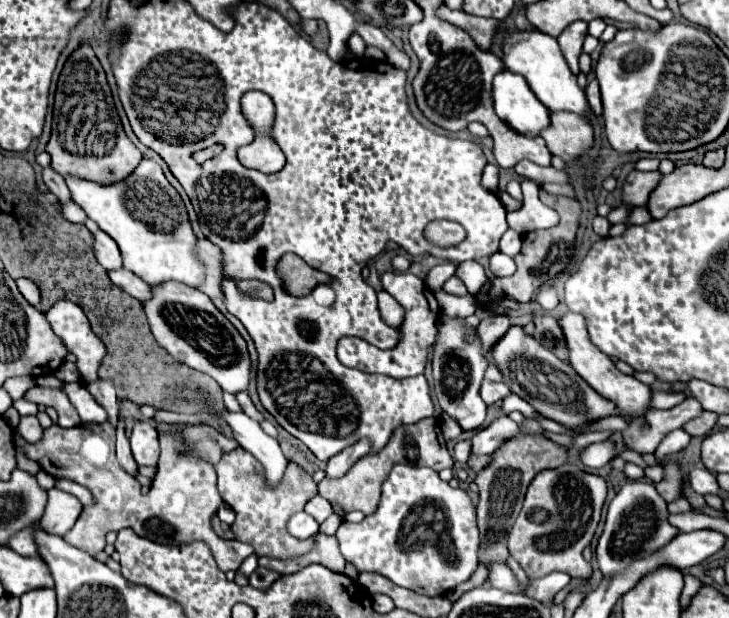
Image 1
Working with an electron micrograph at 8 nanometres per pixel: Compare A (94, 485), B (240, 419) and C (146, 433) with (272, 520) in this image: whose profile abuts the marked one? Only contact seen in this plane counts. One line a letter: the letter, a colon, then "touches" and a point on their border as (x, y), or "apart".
A: touches (216, 484)
B: touches (263, 467)
C: apart

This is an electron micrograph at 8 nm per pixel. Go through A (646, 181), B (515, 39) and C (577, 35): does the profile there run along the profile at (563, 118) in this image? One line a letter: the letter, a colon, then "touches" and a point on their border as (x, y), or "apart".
A: apart
B: touches (570, 111)
C: apart

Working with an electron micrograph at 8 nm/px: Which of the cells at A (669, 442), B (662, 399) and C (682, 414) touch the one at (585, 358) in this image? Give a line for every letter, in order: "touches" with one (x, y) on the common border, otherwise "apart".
A: apart
B: touches (650, 397)
C: touches (640, 418)

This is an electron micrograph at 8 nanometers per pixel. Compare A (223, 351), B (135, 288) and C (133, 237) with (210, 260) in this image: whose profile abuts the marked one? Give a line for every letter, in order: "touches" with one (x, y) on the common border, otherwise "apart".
A: touches (202, 292)
B: apart
C: touches (200, 261)

